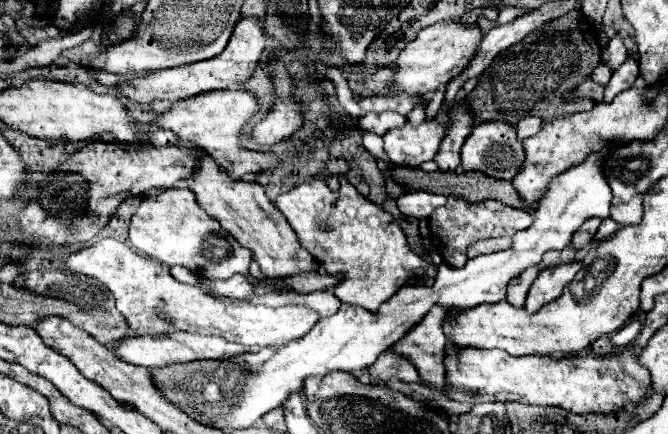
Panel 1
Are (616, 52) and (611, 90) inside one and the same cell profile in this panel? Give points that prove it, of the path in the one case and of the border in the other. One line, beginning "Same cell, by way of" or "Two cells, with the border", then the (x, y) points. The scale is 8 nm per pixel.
Two cells, with the border (613, 71), (616, 71), (620, 66), (622, 66), (622, 64), (624, 64), (624, 62), (626, 62), (626, 60), (631, 55)

